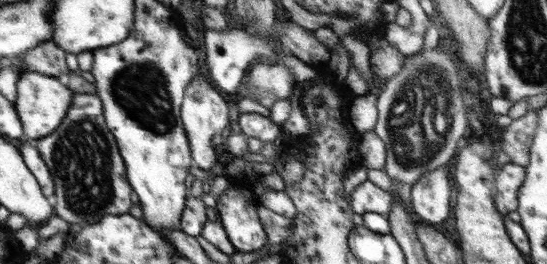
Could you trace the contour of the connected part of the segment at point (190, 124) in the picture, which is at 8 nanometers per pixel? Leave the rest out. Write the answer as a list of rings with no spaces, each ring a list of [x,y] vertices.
[[[200,73],[194,75],[188,84],[188,88],[185,91],[185,100],[181,103],[180,110],[181,120],[184,122],[185,133],[190,141],[190,152],[193,155],[194,166],[208,170],[216,164],[216,158],[214,153],[214,146],[210,145],[210,139],[214,134],[225,134],[228,129],[228,108],[226,102],[222,99],[222,95],[216,88],[214,88]]]

